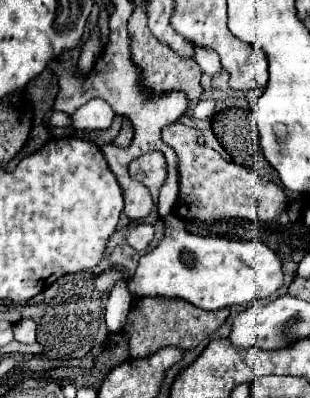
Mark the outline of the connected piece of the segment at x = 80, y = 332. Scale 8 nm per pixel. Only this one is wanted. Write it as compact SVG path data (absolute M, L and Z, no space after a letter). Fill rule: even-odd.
M110 268L100 276L92 276L88 272L66 274L44 290L42 302L20 306L22 318L32 318L38 324L38 344L44 348L44 356L82 358L94 346L100 346L108 338L108 330L104 324L104 308L110 288L120 278L126 278L122 268Z

